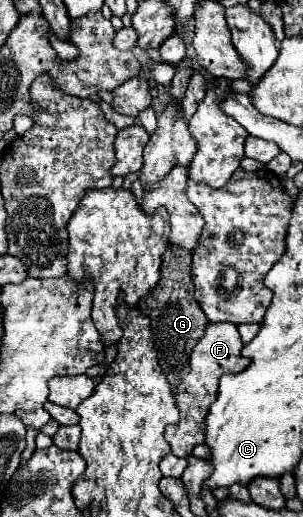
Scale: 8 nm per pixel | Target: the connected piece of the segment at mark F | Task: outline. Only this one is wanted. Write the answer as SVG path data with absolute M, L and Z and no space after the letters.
M209 323L205 329L205 335L197 341L193 347L193 353L189 357L189 373L177 387L177 403L181 411L181 419L175 425L169 425L165 431L165 439L171 445L171 451L177 457L189 457L193 453L193 447L199 443L205 443L203 429L205 429L205 417L209 413L211 403L217 399L217 387L219 377L229 373L241 373L251 363L247 357L241 355L243 341L235 325L231 323Z

